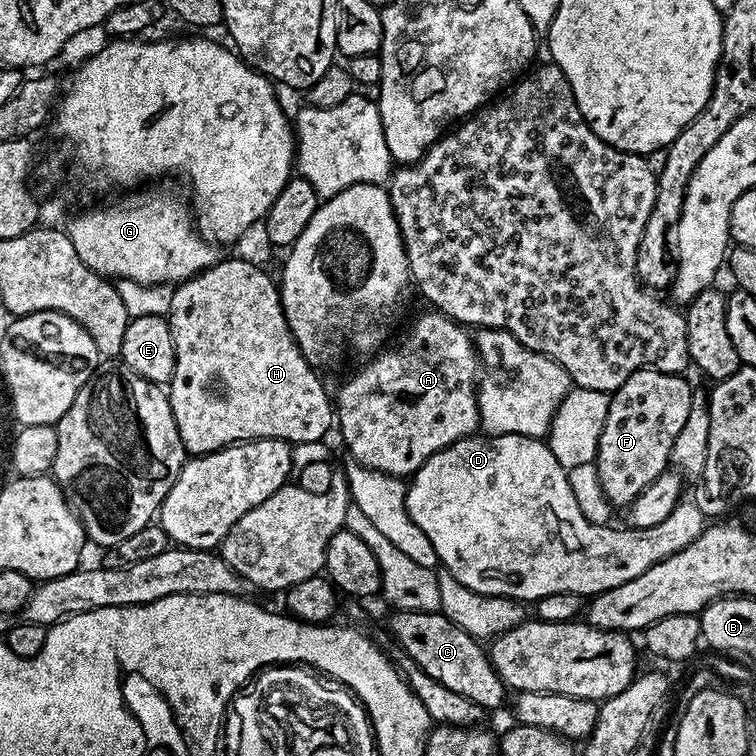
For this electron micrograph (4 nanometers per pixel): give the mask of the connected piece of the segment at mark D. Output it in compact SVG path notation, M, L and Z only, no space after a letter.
M473 434L456 440L426 458L406 487L406 510L414 526L430 538L437 561L444 563L443 571L480 595L508 597L517 602L537 602L546 595L563 592L591 598L598 592L617 588L690 546L706 527L705 514L692 498L681 499L657 525L612 528L608 524L592 524L578 510L574 490L570 490L568 469L554 458L543 439L522 434Z

